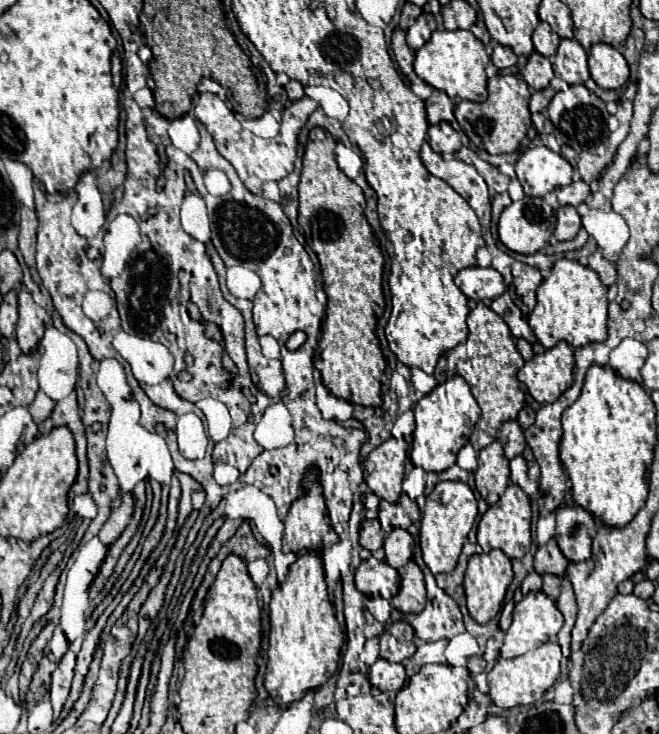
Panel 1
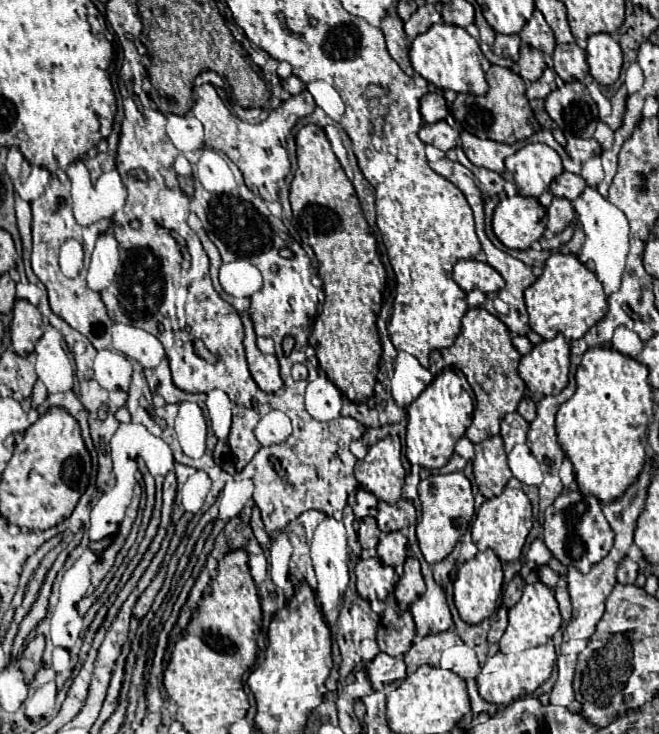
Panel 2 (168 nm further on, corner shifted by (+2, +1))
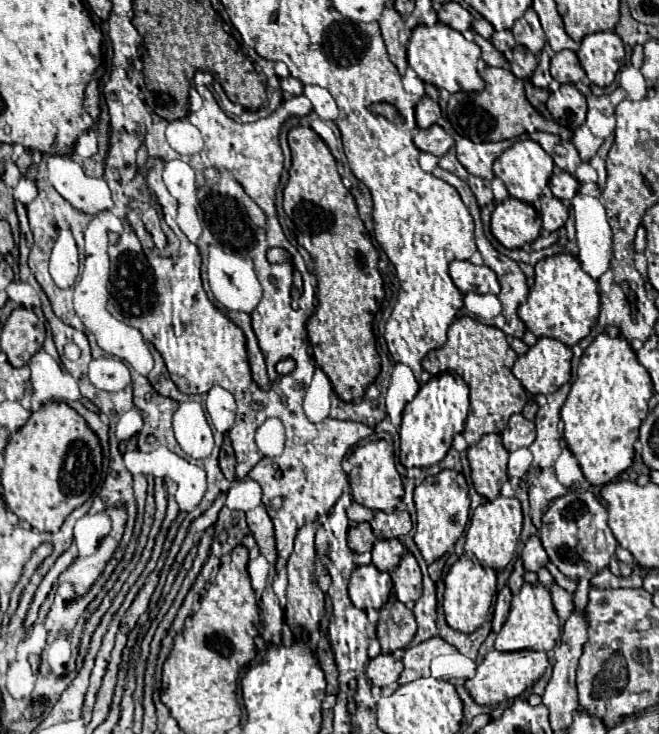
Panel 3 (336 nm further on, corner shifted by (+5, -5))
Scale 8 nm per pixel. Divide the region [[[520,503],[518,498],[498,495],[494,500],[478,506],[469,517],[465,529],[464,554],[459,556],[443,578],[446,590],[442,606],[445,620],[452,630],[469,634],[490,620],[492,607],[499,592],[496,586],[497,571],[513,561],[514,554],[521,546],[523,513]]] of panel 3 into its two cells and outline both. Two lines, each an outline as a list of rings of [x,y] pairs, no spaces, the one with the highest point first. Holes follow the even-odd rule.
[[[498,495],[494,500],[486,501],[485,504],[478,506],[469,517],[469,523],[465,529],[466,543],[463,547],[463,555],[475,559],[484,568],[493,568],[495,571],[508,566],[521,546],[520,533],[523,529],[523,513],[520,503],[518,498]]]
[[[466,555],[459,556],[458,560],[451,566],[446,574],[444,584],[444,607],[445,620],[452,630],[469,634],[481,628],[492,616],[492,607],[497,599],[498,586],[497,571],[493,568],[484,568],[475,559],[467,558]]]

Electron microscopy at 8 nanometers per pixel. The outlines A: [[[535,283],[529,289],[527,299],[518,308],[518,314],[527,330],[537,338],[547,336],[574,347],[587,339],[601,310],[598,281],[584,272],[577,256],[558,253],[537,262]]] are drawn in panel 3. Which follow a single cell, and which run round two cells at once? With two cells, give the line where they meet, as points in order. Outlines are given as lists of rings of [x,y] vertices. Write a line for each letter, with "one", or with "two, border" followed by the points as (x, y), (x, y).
A: one

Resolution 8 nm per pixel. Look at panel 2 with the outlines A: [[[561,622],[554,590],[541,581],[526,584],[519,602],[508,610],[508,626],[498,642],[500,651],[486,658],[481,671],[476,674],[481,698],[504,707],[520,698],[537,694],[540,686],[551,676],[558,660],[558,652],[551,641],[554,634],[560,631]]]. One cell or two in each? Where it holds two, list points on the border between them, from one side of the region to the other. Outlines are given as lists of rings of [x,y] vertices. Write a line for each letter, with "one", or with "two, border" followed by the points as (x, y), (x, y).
A: two, border (550, 642), (528, 647), (518, 652), (503, 653), (499, 651)

